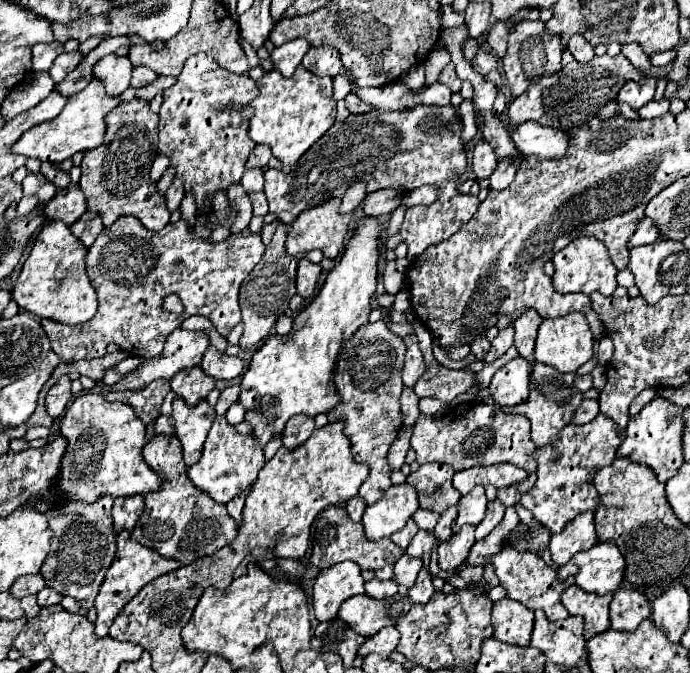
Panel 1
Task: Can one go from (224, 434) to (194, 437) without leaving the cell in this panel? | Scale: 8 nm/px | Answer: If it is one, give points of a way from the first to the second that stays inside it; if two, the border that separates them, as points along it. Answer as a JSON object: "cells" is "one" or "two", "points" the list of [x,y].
{"cells":"two","points":[[187,468],[192,467],[192,465],[195,465],[200,460],[206,437],[208,436],[208,433],[212,428],[213,422],[217,419],[217,417]]}

